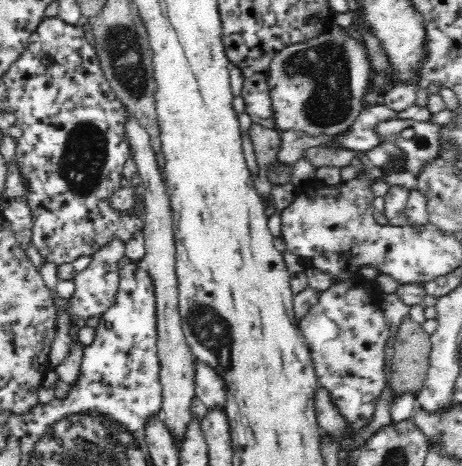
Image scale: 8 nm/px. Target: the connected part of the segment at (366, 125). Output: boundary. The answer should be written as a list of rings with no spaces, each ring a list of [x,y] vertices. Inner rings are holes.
[[[382,103],[369,107],[363,104],[359,117],[349,127],[349,131],[341,136],[337,146],[357,151],[363,155],[366,151],[376,148],[381,143],[379,134],[372,131],[374,126],[378,122],[395,119],[396,116],[398,116],[398,110],[392,110]]]

